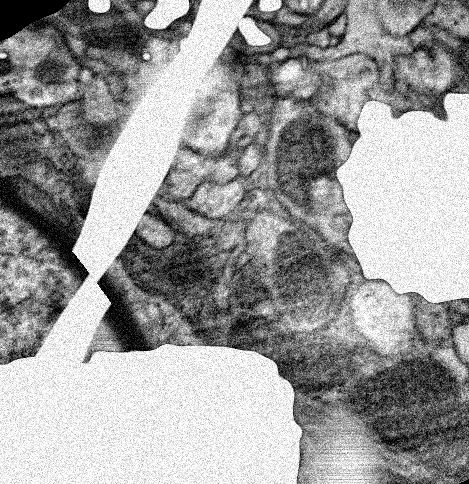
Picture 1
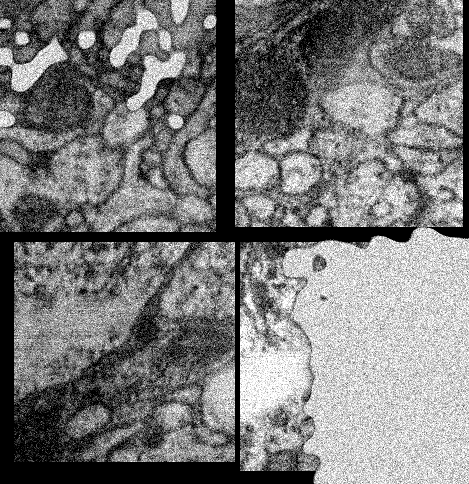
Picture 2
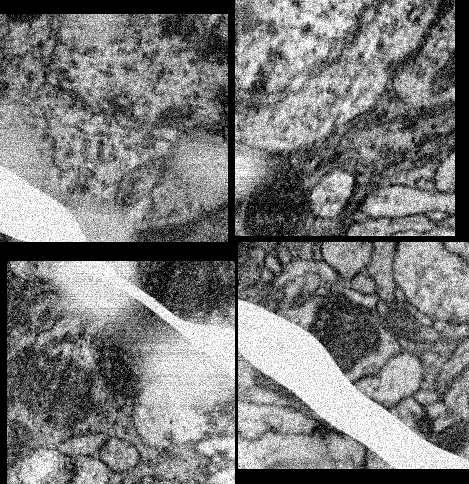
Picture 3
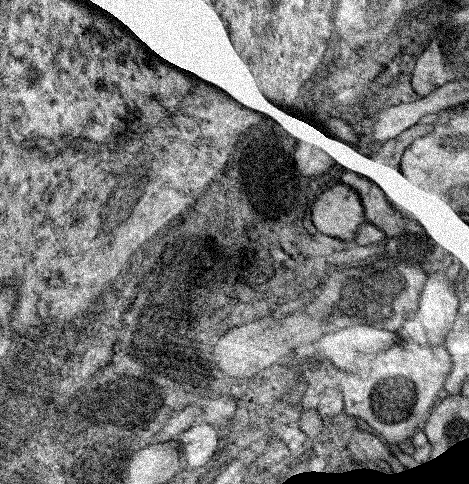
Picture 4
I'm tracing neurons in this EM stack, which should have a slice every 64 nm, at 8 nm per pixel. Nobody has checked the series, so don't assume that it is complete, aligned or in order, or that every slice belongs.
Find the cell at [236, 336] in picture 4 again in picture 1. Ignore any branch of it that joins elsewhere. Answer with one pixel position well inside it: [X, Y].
[384, 316]

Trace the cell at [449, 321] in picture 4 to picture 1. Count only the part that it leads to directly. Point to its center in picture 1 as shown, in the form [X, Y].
[292, 77]

